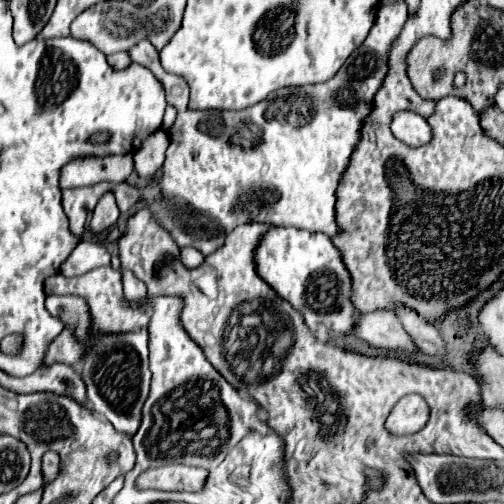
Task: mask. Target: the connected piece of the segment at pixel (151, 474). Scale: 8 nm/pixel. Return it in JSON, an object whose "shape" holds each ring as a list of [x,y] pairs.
{"shape":[[[174,464],[168,468],[152,468],[142,473],[136,480],[136,488],[156,488],[164,492],[200,492],[206,478],[208,472],[204,468]]]}

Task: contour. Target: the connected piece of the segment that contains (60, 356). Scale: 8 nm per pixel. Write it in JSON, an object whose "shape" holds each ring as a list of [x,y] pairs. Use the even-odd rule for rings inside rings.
{"shape":[[[64,330],[52,344],[50,344],[50,348],[48,348],[48,356],[46,356],[46,364],[50,364],[50,362],[66,362],[66,364],[70,364],[70,366],[74,366],[78,360],[80,360],[80,356],[82,356],[82,352],[84,352],[84,348],[80,346],[80,344],[76,344],[76,338],[74,338],[74,334],[72,334],[72,330]]]}

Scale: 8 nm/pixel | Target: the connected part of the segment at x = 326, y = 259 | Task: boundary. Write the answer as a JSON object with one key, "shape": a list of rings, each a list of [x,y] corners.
{"shape":[[[272,226],[268,232],[264,232],[254,250],[254,264],[258,276],[304,316],[312,332],[318,324],[324,324],[336,334],[348,334],[352,330],[356,320],[354,306],[350,302],[350,274],[342,264],[340,252],[328,236],[298,228]]]}

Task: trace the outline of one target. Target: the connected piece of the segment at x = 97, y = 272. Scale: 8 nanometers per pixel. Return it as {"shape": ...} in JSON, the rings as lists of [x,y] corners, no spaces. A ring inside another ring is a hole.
{"shape":[[[102,266],[94,268],[82,276],[76,278],[66,278],[64,274],[50,276],[44,282],[44,290],[48,294],[78,294],[86,298],[92,314],[92,326],[98,332],[131,332],[148,326],[152,318],[152,311],[148,308],[132,308],[124,304],[124,294],[122,294],[122,272],[116,272],[112,266]],[[136,310],[136,315],[135,315]]]}

